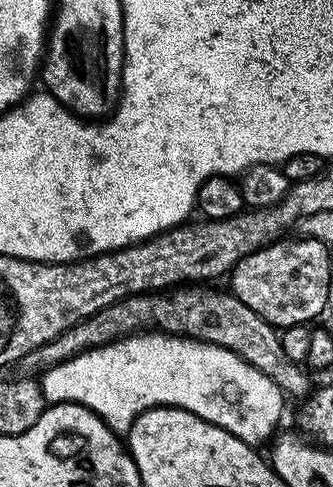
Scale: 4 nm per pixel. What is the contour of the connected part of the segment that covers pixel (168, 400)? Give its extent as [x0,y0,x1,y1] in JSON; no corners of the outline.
[39,331,286,448]

